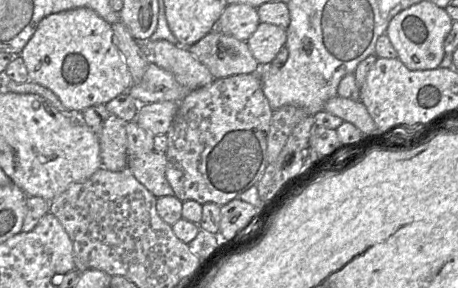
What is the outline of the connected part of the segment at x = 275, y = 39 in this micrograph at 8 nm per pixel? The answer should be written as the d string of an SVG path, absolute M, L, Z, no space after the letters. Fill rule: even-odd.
M261 23L248 38L246 44L259 65L270 64L286 42L286 30L282 27Z

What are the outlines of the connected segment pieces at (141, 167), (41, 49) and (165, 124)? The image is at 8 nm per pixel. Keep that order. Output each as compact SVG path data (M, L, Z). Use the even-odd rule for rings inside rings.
M153 150L143 154L128 155L127 167L155 197L174 195L165 176L167 167L165 153Z
M75 8L44 17L20 56L28 72L28 82L48 88L73 111L105 105L132 86L131 74L115 45L111 24L89 8Z
M163 101L140 104L136 123L153 135L167 134L176 115L179 102Z

